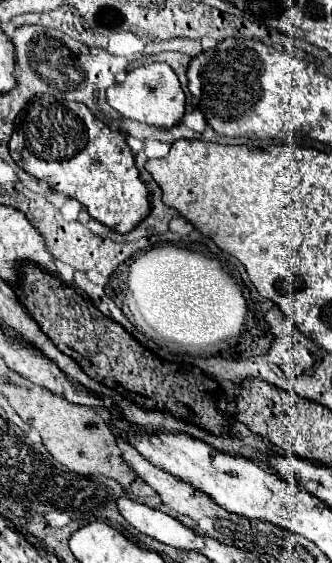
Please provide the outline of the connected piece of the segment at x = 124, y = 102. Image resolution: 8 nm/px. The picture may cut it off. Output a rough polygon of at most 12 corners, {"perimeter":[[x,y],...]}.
{"perimeter":[[165,62],[127,72],[107,90],[121,116],[173,128],[185,94]]}

